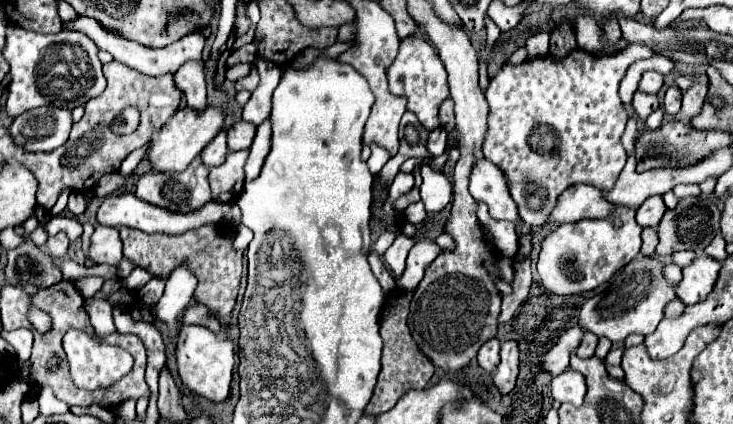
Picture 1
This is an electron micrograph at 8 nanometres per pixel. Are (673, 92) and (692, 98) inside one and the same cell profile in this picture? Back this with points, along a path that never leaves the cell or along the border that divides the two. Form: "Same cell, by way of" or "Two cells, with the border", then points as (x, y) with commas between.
Two cells, with the border (677, 117), (682, 107), (683, 90)

